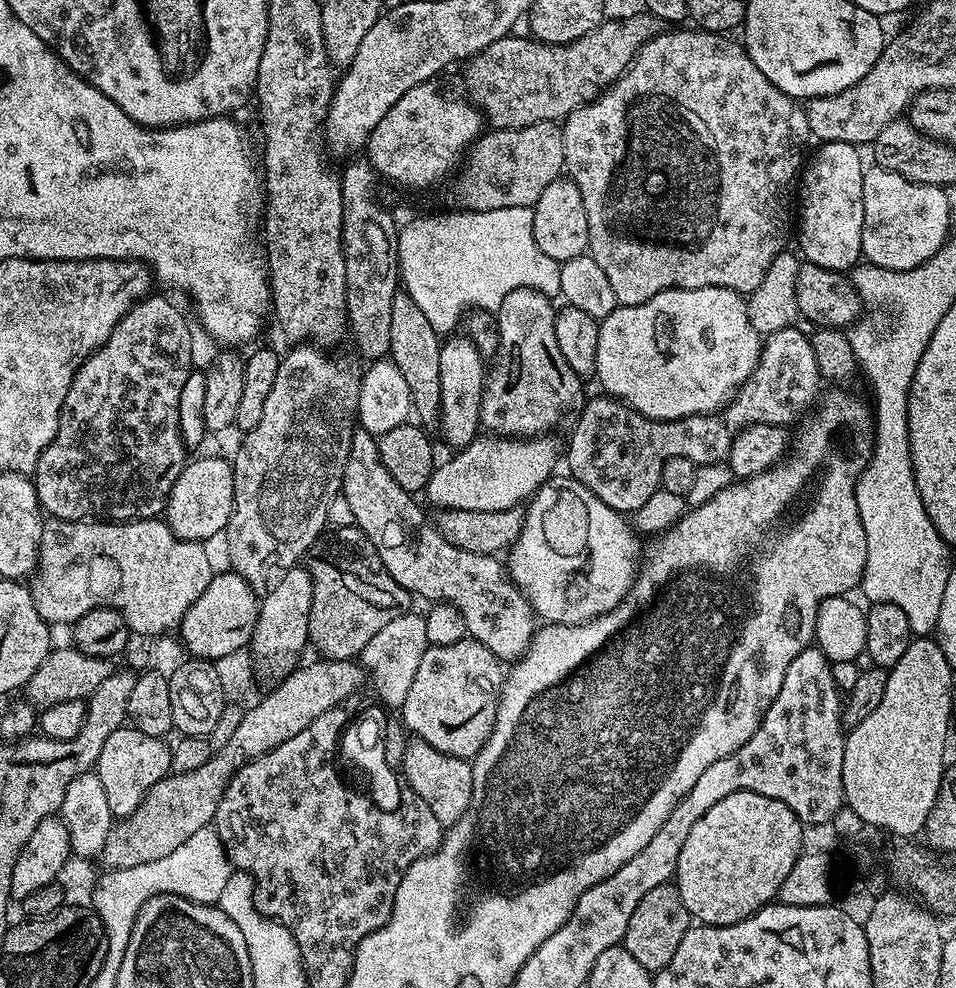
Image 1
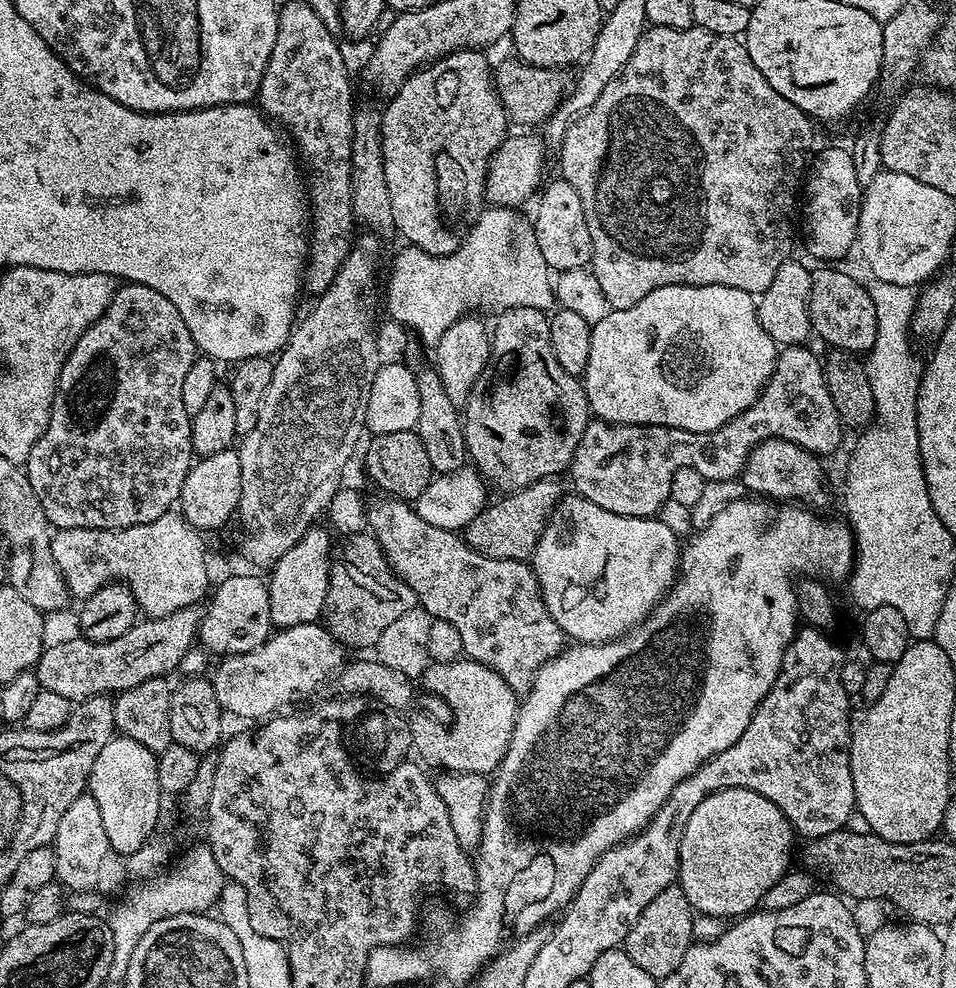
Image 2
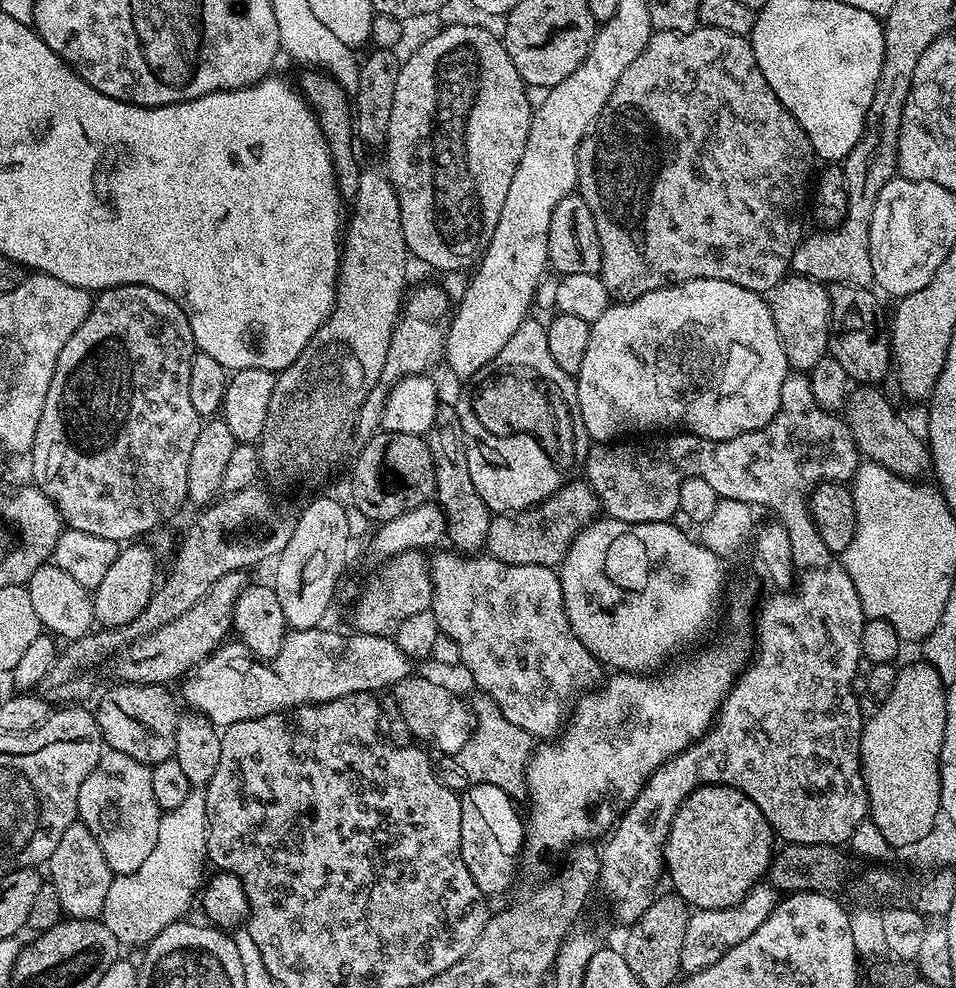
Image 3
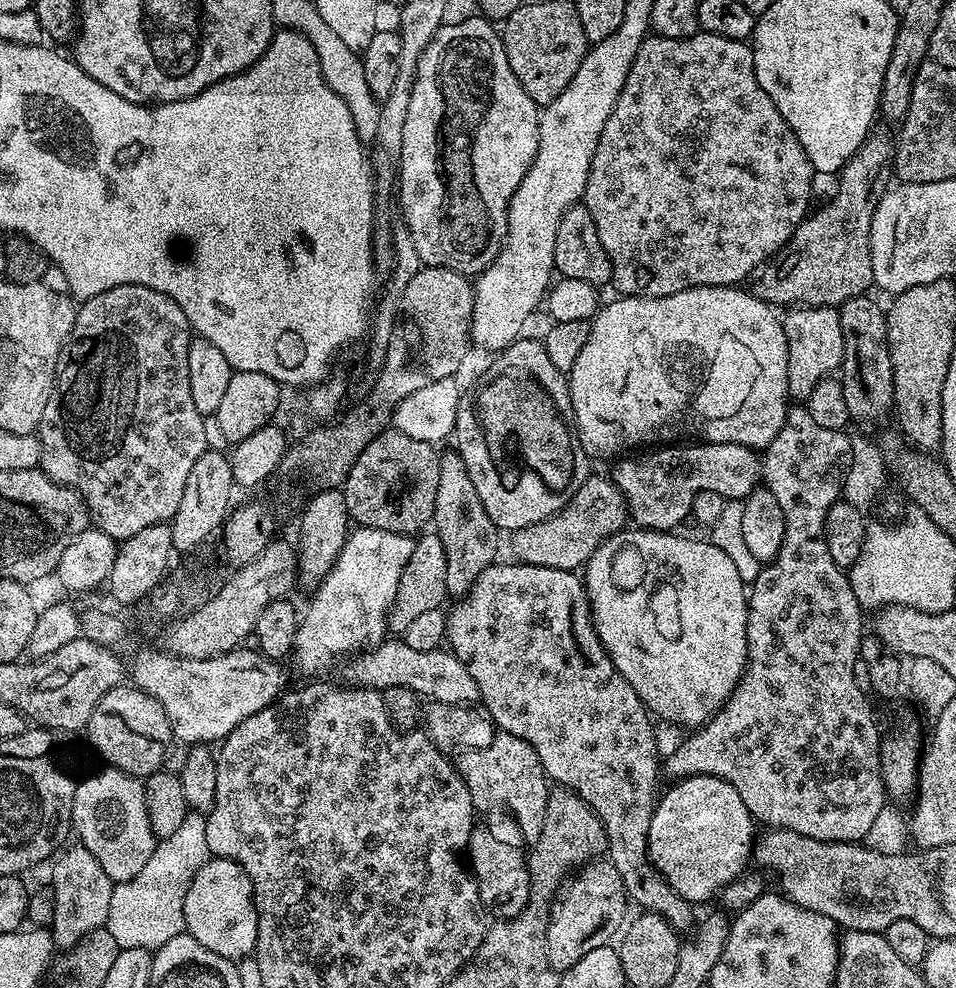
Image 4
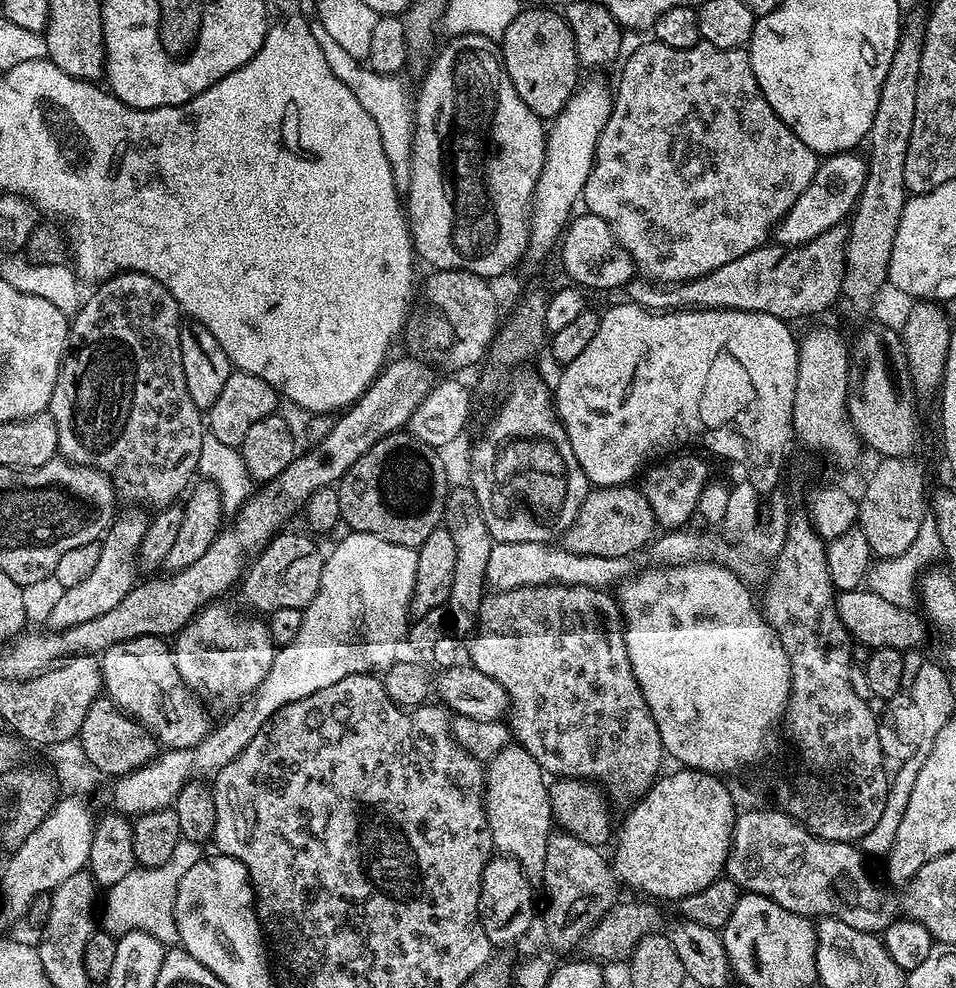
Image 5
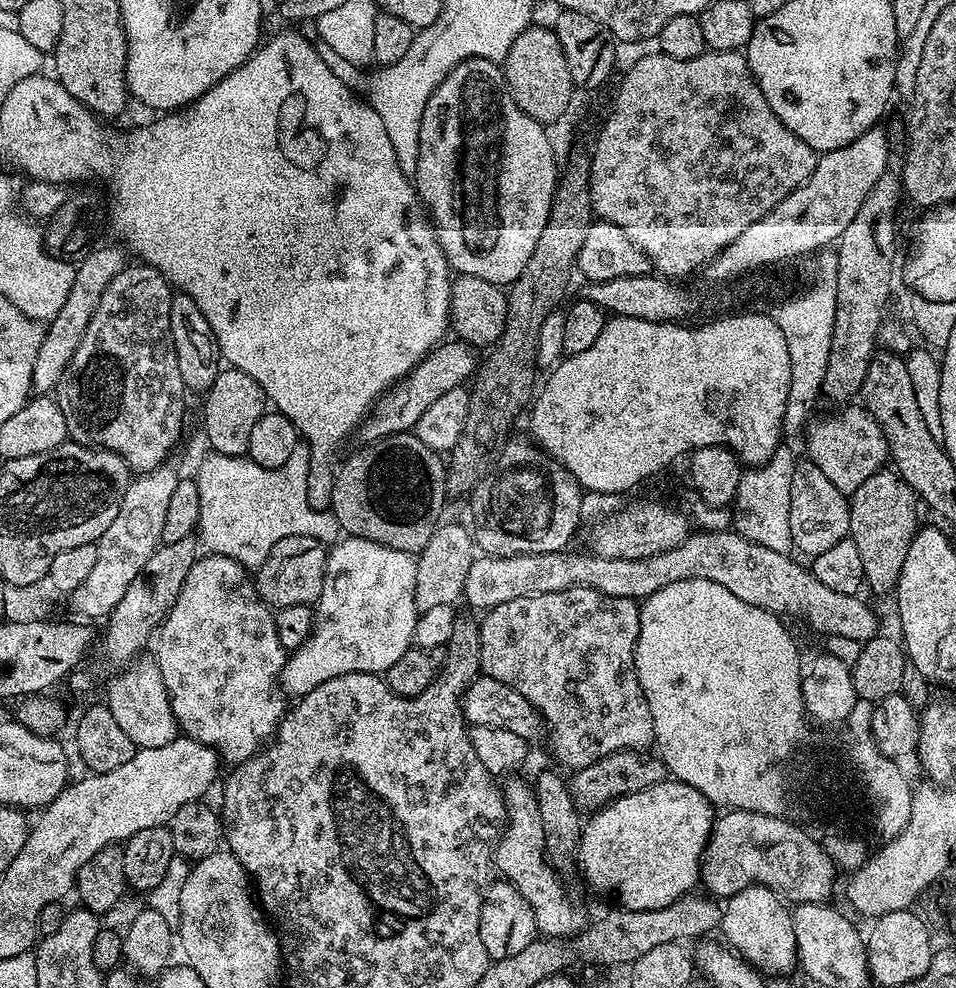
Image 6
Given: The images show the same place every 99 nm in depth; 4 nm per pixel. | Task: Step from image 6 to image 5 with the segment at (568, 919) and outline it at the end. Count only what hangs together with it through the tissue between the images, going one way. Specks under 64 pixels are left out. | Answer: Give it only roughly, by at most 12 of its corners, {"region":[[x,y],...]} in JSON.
{"region":[[519,744],[487,761],[493,849],[543,877],[546,773]]}

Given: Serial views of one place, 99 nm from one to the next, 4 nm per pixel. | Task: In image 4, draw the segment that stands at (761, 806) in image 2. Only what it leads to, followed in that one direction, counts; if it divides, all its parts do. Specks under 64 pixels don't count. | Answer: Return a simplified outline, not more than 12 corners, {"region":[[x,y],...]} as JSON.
{"region":[[722,778],[652,809],[648,856],[699,906],[744,875],[758,824]]}

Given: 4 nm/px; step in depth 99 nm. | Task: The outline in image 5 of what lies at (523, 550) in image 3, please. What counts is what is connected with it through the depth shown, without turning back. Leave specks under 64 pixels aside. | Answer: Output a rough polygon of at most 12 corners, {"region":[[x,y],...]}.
{"region":[[636,486],[593,487],[562,547],[647,549],[658,525]]}

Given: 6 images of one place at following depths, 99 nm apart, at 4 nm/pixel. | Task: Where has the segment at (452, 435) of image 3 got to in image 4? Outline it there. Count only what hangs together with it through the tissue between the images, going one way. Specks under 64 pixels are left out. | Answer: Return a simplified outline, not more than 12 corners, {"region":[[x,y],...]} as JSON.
{"region":[[459,452],[438,466],[432,518],[459,598],[497,563],[501,533]]}

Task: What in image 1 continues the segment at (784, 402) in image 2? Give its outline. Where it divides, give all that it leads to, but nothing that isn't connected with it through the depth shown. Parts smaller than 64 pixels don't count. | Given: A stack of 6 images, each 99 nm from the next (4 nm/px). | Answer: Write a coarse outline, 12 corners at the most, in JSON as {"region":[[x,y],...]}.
{"region":[[795,326],[719,412],[651,420],[585,399],[567,471],[621,514],[670,457],[727,461],[748,425],[795,425],[822,377]]}

